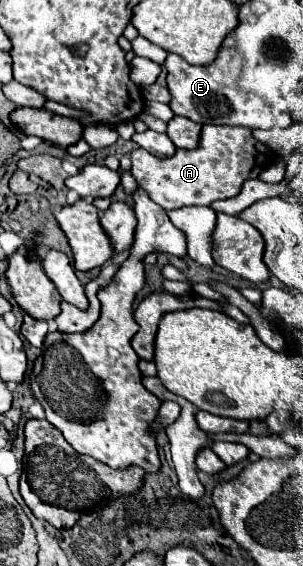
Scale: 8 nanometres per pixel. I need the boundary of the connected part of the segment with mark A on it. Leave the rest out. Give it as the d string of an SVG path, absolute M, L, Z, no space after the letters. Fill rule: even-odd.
M204 125L198 149L177 149L172 157L156 157L144 149L136 149L130 153L130 171L138 185L148 191L150 199L166 211L186 205L210 205L216 199L236 197L242 191L242 183L250 179L256 165L256 143L248 127Z

